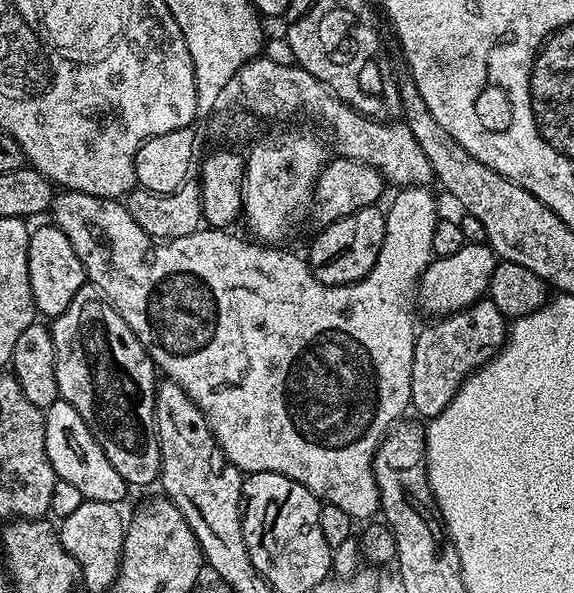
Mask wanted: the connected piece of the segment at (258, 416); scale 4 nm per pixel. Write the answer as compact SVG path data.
M411 185L396 190L397 198L387 205L385 238L379 251L379 259L375 259L375 267L371 267L367 276L350 285L319 283L319 279L315 279L315 275L309 270L308 260L304 256L296 257L295 254L281 249L285 247L270 247L253 239L244 241L243 238L236 237L233 231L202 227L191 235L182 237L152 237L147 235L147 231L143 231L143 227L139 227L139 223L135 223L124 204L112 197L96 197L74 189L58 192L53 199L51 221L61 228L67 239L71 239L71 247L75 247L79 263L83 263L86 278L96 289L100 289L106 301L112 303L123 323L131 327L139 343L149 352L153 364L168 380L183 387L195 407L203 411L211 431L217 436L219 447L242 474L278 473L307 487L307 491L315 494L317 500L324 504L340 507L355 519L373 519L378 516L381 508L379 487L373 474L373 454L377 452L385 434L402 420L401 412L410 408L411 359L417 342L417 333L413 329L413 305L415 309L417 287L421 284L423 271L434 260L431 238L435 236L435 227L439 220L437 201L431 190L432 188L424 185Z

